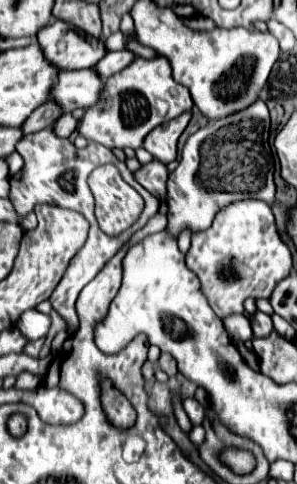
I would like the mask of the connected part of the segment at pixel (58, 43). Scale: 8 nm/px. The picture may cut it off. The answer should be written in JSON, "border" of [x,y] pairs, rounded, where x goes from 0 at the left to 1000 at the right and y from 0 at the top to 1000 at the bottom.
{"border":[[[182,43],[135,60],[128,93],[155,126],[189,143],[303,143],[357,114],[350,85],[316,85],[316,76],[263,68],[215,43]]]}

